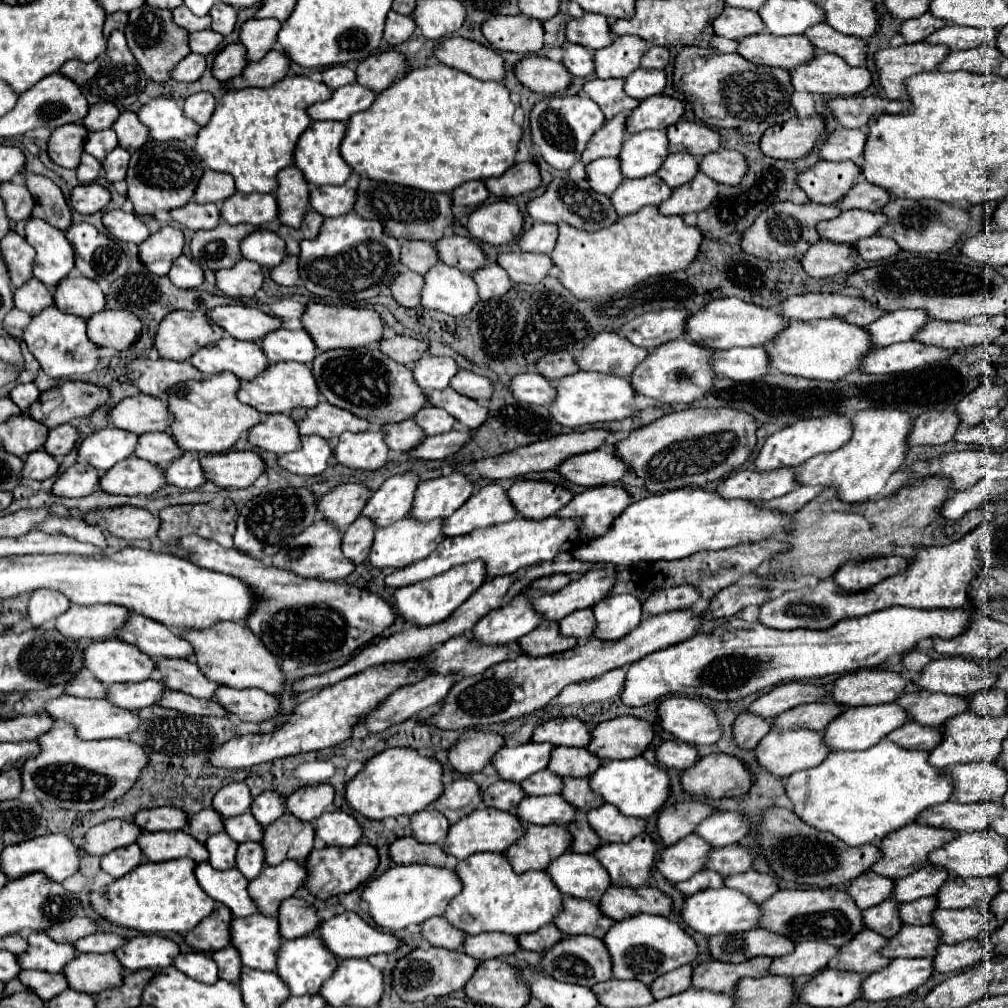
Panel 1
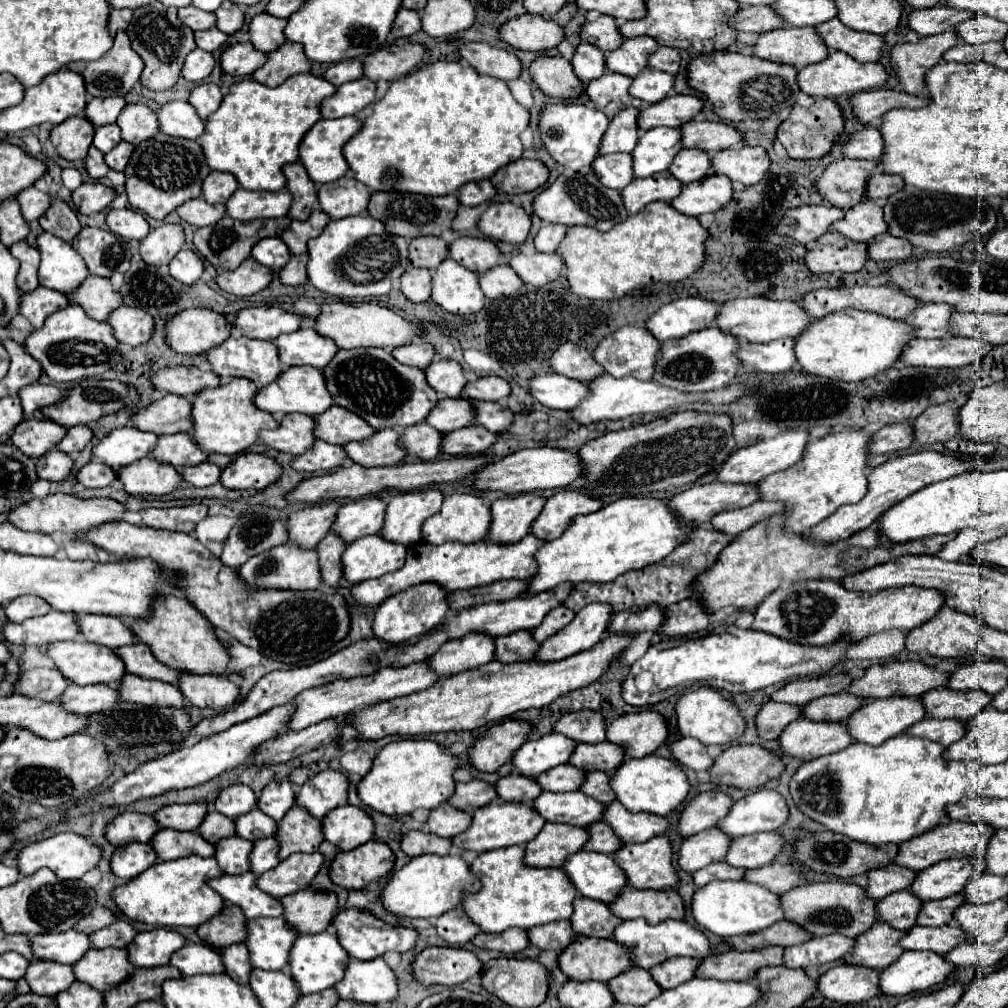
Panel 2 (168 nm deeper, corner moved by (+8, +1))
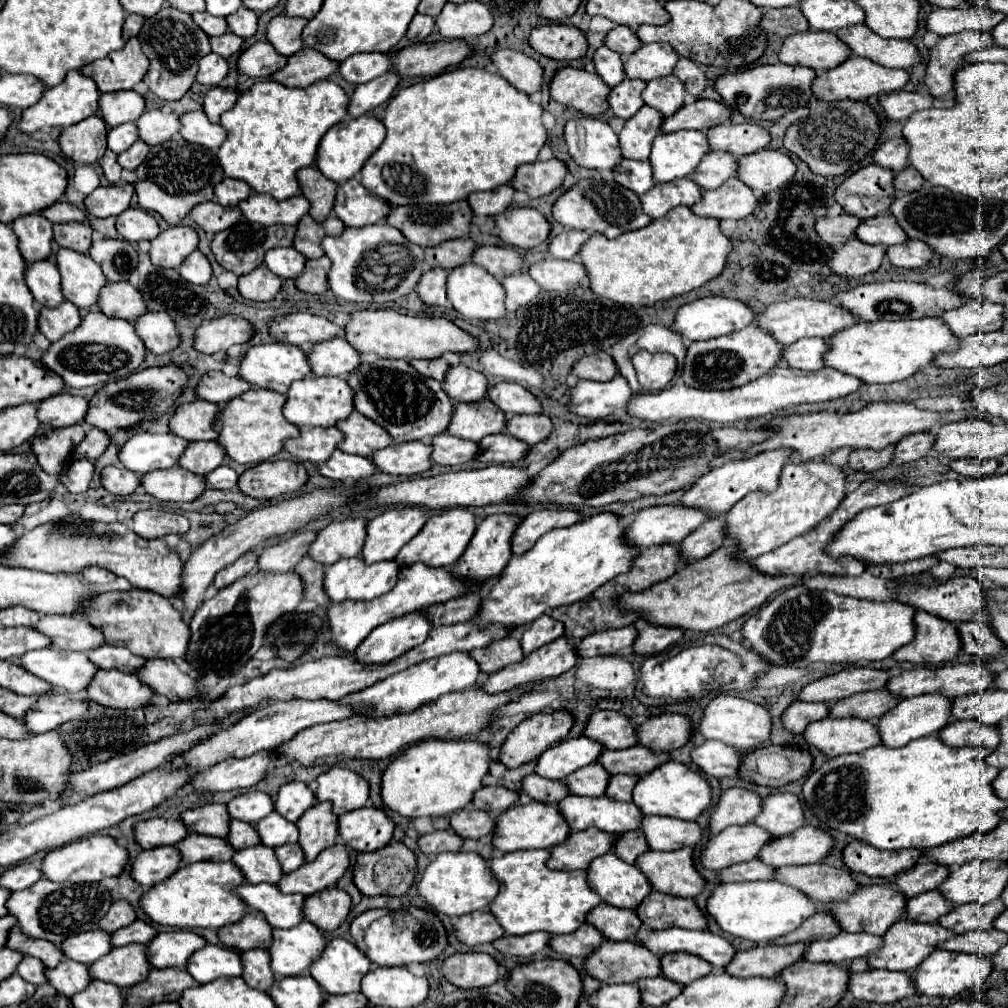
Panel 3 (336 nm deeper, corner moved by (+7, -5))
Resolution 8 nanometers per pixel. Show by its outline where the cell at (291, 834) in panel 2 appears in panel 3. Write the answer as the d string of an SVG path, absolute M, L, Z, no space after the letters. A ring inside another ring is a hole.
M329 802L311 806L295 824L299 830L299 846L307 862L313 862L321 850L333 846L337 840L337 816L333 816Z

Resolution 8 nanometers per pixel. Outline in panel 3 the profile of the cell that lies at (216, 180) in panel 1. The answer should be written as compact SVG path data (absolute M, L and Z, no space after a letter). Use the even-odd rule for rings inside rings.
M223 178L217 186L215 186L215 202L221 206L237 206L245 196L249 196L251 188L241 182L241 180L233 180L233 178Z

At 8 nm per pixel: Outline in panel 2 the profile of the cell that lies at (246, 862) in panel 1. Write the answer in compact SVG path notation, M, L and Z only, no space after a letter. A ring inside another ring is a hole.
M262 838L260 842L254 842L254 850L250 854L252 872L262 874L278 866L280 864L278 852L280 852L280 844L276 842L276 838Z

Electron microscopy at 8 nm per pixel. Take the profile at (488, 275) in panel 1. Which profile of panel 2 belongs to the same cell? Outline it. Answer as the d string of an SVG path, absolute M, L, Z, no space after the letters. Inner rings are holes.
M508 264L496 266L480 276L480 288L490 300L512 296L516 290L520 290L520 286L524 286L522 278Z

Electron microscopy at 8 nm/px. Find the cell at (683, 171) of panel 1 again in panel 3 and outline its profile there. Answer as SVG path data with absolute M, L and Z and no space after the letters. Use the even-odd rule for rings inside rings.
M707 152L691 174L691 180L697 182L701 190L719 188L729 176L737 174L737 158L729 152Z

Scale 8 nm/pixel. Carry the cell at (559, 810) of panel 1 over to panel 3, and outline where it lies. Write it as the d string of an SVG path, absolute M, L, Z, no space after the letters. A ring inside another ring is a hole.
M571 794L563 798L557 808L571 830L587 830L595 826L609 834L623 834L639 828L631 824L639 824L643 816L633 802L617 802L605 796L581 798Z

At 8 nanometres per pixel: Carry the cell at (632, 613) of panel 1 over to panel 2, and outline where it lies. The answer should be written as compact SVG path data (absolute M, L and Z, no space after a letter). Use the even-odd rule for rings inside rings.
M590 604L582 608L574 620L556 632L552 638L544 640L534 654L536 662L556 662L578 652L584 652L598 644L606 634L606 626L612 618L612 608L608 604Z

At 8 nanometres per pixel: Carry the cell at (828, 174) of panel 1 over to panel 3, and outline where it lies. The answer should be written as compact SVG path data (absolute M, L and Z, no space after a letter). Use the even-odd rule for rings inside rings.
M875 164L859 168L835 190L835 200L843 212L861 220L887 212L895 200L893 172Z

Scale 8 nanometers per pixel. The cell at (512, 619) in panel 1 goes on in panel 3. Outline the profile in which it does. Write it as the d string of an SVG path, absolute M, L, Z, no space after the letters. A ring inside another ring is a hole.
M451 652L445 656L437 656L433 660L425 660L421 664L409 666L407 670L397 672L397 674L393 674L393 676L389 676L389 678L385 678L369 688L361 690L361 694L359 692L349 694L341 702L345 702L345 704L371 704L373 706L373 712L369 712L371 716L381 716L381 714L389 716L389 714L403 712L403 710L411 712L425 702L437 700L441 694L459 692L459 690L475 686L479 676L481 676L479 664L467 652Z

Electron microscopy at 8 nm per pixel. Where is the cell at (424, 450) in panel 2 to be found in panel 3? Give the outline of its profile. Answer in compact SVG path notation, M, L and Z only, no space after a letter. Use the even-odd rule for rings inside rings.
M441 434L441 436L433 436L431 440L433 452L431 452L431 460L435 464L463 464L475 458L477 454L477 444L463 440L463 438L455 438L451 434Z

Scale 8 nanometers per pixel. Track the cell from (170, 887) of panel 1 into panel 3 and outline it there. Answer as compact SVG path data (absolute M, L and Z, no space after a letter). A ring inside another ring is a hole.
M195 862L181 866L179 872L167 880L155 884L147 894L139 898L141 910L161 926L171 928L221 928L243 918L245 904L231 894L231 890L243 884L245 878L231 862Z

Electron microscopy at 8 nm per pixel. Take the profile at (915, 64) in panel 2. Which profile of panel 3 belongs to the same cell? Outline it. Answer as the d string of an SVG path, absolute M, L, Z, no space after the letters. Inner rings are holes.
M961 32L941 38L929 50L929 64L925 68L925 84L933 98L945 98L953 92L953 72L961 64L963 56L991 46L993 40L989 32Z

